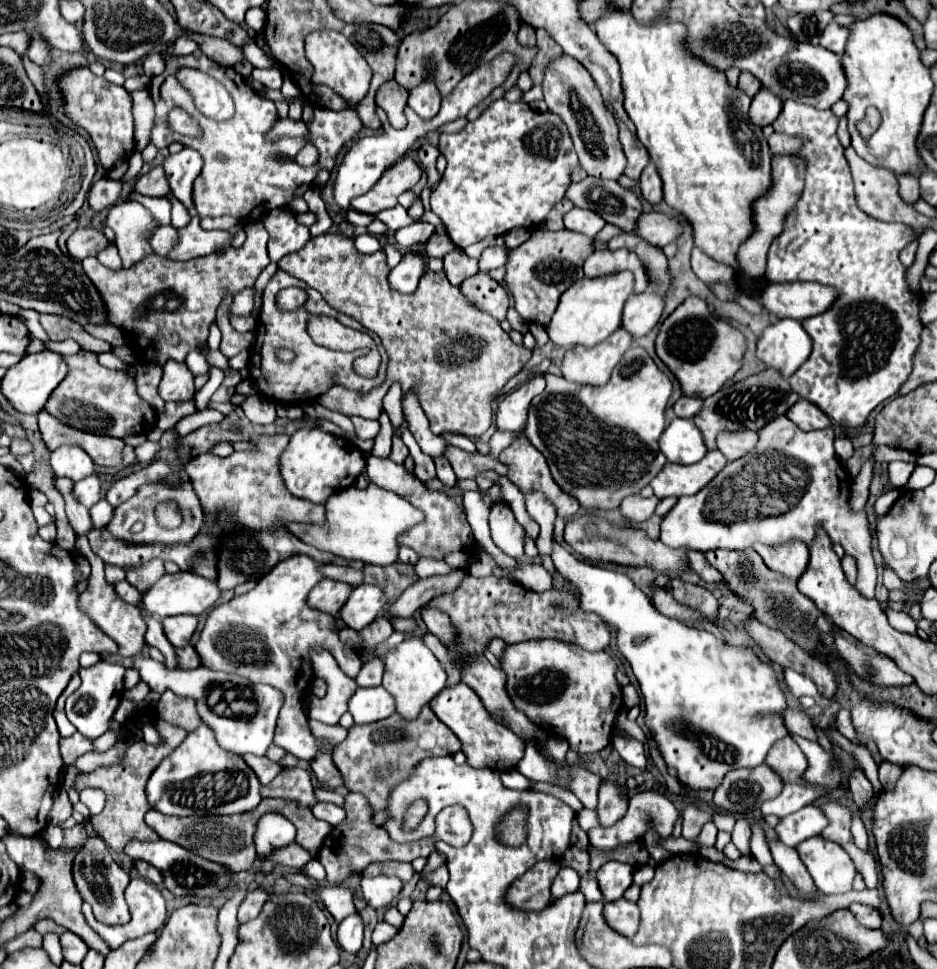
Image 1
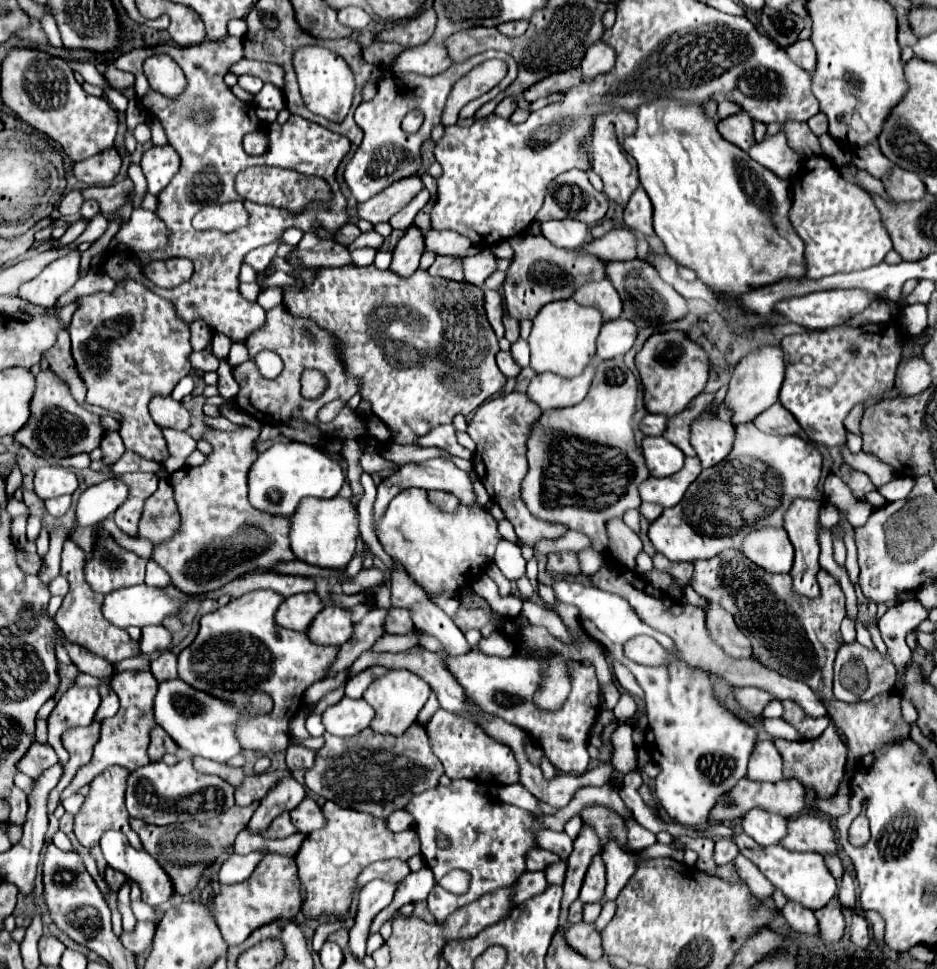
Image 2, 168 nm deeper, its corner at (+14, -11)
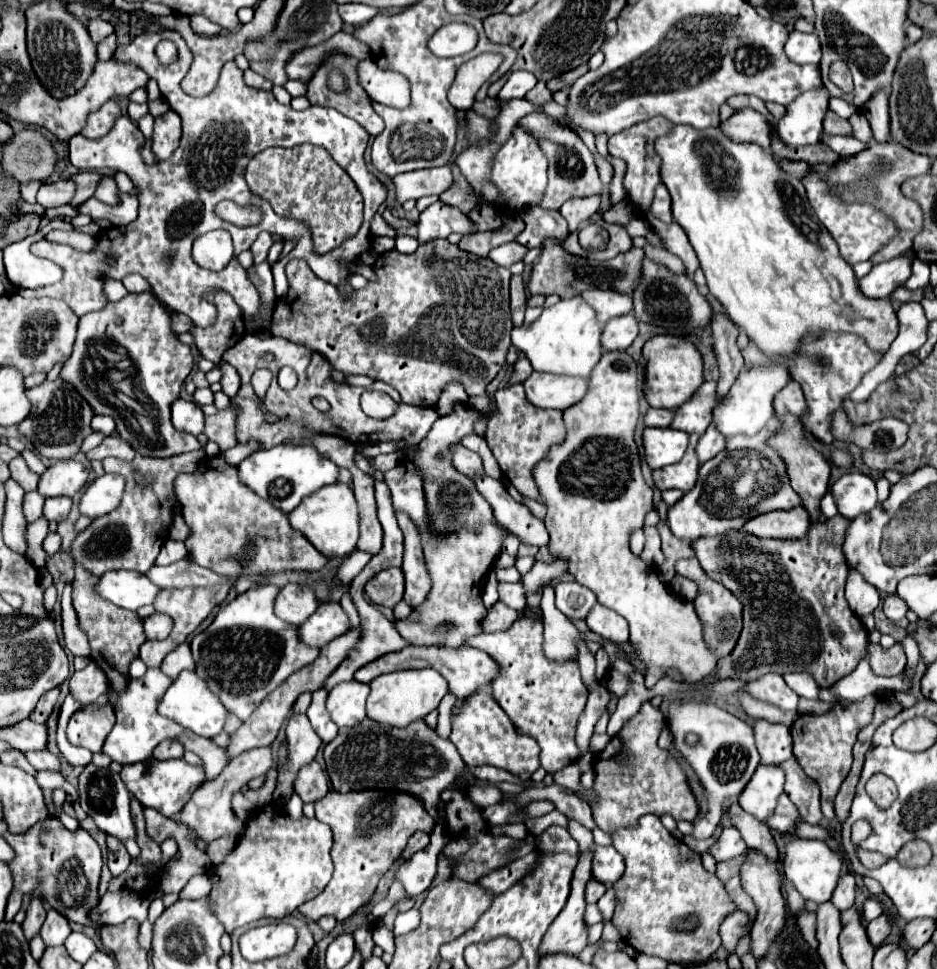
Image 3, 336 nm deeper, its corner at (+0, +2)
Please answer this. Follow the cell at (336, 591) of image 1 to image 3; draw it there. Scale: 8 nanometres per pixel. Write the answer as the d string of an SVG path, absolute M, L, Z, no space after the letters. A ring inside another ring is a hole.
M297 583L285 585L275 601L275 613L279 615L279 619L295 625L307 621L317 607L319 599L315 591L309 585L297 585Z

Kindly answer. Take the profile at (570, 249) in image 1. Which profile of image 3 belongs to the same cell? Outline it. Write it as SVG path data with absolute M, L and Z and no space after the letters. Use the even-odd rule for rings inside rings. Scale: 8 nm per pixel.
M545 237L543 239L543 251L539 255L539 261L533 265L527 289L531 295L559 295L559 297L571 297L583 293L587 287L611 287L619 291L633 291L635 289L635 279L639 279L639 263L643 259L645 251L639 247L633 247L625 253L619 253L617 257L609 261L589 261L585 257L571 255L563 249L561 239L557 237Z

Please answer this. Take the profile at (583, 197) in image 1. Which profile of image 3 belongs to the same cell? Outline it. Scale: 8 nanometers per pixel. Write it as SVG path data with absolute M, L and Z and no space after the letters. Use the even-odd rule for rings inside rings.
M535 111L527 117L523 117L519 123L527 127L529 131L535 131L535 135L543 135L543 151L549 159L549 183L543 199L543 207L559 209L565 201L577 199L577 197L589 197L589 195L603 195L605 187L599 179L599 171L595 165L595 155L587 149L587 145L581 141L581 137L575 131L567 131L567 127L559 127L555 121L555 127L549 129L545 123L549 123L549 115L543 111Z

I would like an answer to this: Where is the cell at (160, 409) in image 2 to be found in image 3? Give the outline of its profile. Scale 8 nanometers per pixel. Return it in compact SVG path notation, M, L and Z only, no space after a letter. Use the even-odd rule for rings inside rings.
M177 399L171 407L173 425L179 431L187 431L193 435L199 435L203 431L203 411L197 403L187 399Z

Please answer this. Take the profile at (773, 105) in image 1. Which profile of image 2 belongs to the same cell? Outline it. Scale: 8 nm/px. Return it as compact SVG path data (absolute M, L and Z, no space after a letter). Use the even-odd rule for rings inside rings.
M743 110L739 114L725 118L725 120L719 120L717 130L725 140L741 146L741 150L745 150L745 152L755 144L755 140L753 140L753 118Z

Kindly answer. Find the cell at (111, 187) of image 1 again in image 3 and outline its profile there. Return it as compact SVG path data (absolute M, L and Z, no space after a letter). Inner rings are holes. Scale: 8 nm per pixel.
M57 181L57 183L47 183L41 187L37 193L37 203L43 205L45 209L65 205L73 199L77 185L73 181Z

